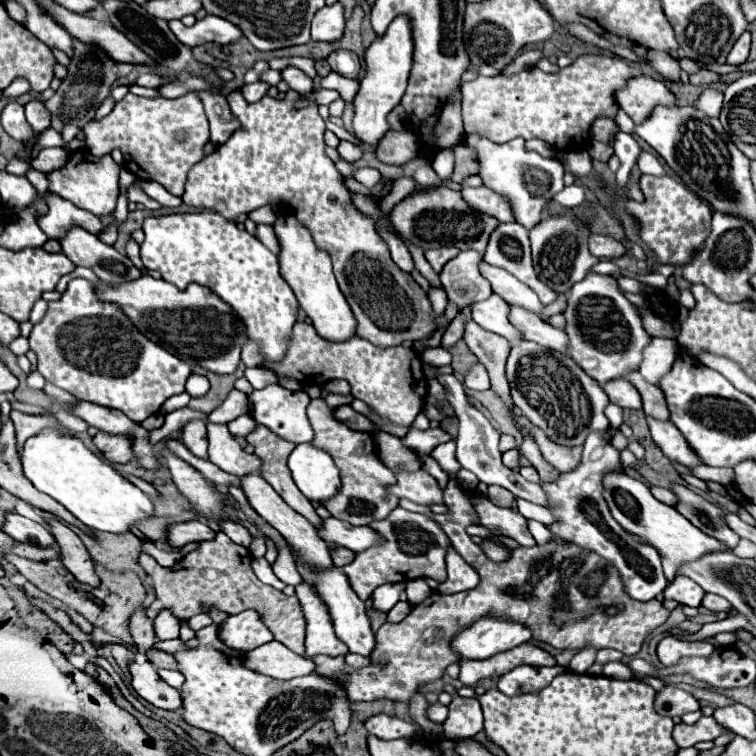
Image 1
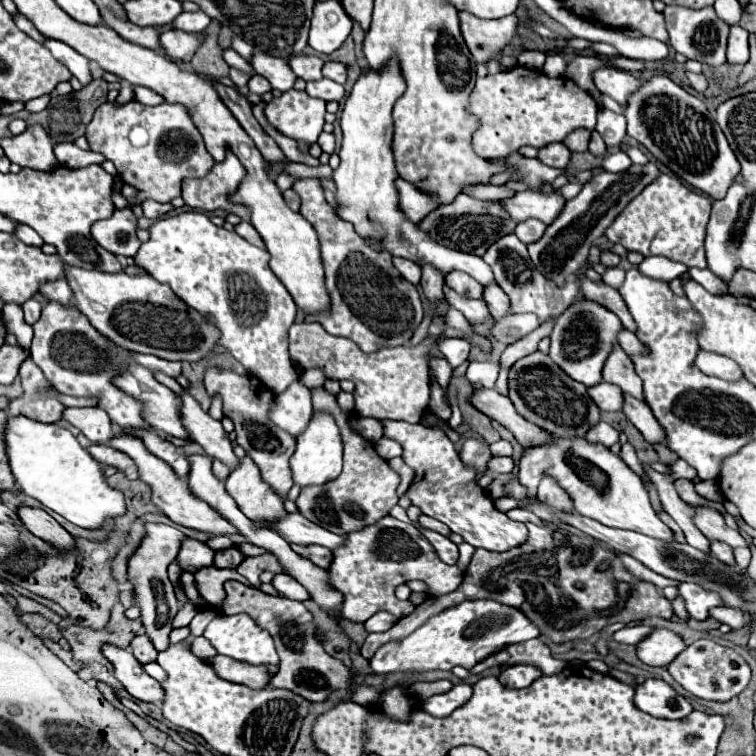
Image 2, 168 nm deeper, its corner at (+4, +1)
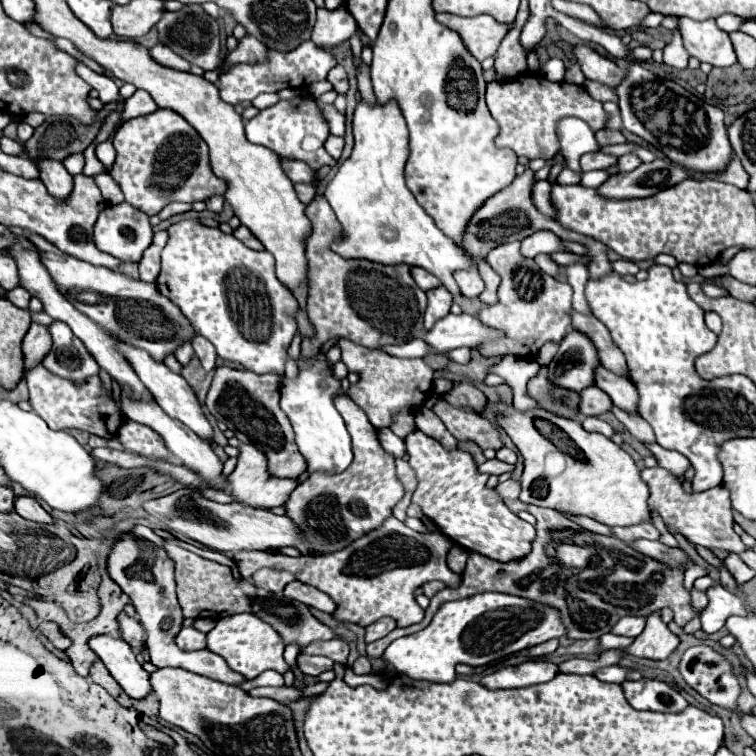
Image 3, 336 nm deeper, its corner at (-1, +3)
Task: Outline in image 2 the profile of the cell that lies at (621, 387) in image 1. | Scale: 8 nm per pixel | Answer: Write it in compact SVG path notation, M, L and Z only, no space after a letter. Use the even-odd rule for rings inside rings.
M603 381L603 383L587 389L587 393L601 411L621 411L621 407L623 407L623 391L617 385Z

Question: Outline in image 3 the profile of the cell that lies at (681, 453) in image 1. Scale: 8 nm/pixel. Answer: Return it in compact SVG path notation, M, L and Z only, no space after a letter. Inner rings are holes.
M598 367L596 371L596 385L610 395L612 403L632 415L638 415L638 391L634 389L634 383L626 377L614 375L612 371Z

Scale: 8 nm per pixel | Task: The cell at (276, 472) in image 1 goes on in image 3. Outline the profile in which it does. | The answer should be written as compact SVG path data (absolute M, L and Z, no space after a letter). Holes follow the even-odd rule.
M222 365L216 369L206 395L206 407L218 421L224 419L234 435L250 445L256 445L268 459L268 473L274 477L296 479L306 471L304 459L294 443L294 429L286 413L280 409L280 377L256 375L246 369Z

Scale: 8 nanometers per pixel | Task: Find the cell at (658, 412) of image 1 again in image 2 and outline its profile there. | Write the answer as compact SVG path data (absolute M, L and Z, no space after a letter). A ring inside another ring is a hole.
M619 345L613 347L613 351L609 353L609 357L605 361L603 381L621 387L621 391L633 395L635 399L643 399L641 379L639 379L639 375L635 375L633 361L627 357L627 353Z

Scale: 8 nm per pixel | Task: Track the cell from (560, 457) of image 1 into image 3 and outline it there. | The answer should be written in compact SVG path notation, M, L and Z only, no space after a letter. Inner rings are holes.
M456 381L454 389L446 393L446 401L454 407L468 407L476 413L482 413L488 407L488 397L468 381Z

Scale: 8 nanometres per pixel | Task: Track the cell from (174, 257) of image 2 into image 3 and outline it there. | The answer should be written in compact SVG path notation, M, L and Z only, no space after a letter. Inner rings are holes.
M184 219L168 227L168 243L162 249L162 271L156 283L160 293L180 305L198 335L206 337L222 359L240 363L252 373L274 373L284 377L288 347L298 331L298 301L274 275L274 257L268 251L254 251L234 235L226 235L198 219Z

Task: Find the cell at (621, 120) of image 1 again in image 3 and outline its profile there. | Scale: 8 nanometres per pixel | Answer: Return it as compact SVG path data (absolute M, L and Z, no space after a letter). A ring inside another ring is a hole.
M584 81L584 87L586 87L586 91L596 101L602 101L602 103L606 103L606 101L618 101L616 93L612 89L608 89L606 85L600 85L600 83L594 83L594 81Z

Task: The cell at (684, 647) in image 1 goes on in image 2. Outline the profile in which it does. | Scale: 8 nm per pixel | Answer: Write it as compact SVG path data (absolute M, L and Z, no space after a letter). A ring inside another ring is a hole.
M655 627L639 645L637 645L637 657L645 665L653 667L665 667L671 663L681 651L687 647L679 635L675 635L669 629Z

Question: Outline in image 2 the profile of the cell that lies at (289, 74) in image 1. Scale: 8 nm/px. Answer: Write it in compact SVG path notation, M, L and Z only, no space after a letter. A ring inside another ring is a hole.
M255 51L249 63L255 69L255 73L265 77L271 83L271 87L277 91L289 91L297 79L283 59Z

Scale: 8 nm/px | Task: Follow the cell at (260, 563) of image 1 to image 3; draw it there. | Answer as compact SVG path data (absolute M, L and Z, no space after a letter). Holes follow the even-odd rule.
M390 517L378 529L372 529L364 537L352 541L352 545L328 555L288 557L268 551L240 551L234 557L238 571L246 581L250 581L258 569L272 567L284 569L298 581L324 591L336 603L336 611L332 615L338 621L368 627L382 617L392 617L398 627L408 627L424 617L422 607L414 599L414 589L434 579L444 581L448 587L458 587L462 583L462 575L454 573L446 565L446 553L450 547L452 541L442 533L418 533L396 517Z

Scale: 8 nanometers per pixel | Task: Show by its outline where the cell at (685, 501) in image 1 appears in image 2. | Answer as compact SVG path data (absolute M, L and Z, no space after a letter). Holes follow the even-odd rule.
M711 543L711 553L713 553L719 561L723 561L723 563L727 563L727 565L735 565L733 549L731 549L727 543Z

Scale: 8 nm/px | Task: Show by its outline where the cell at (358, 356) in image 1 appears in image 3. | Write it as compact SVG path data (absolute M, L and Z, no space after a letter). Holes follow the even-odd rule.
M338 339L336 345L342 349L342 363L348 367L348 371L360 375L360 381L351 385L346 394L358 403L376 429L390 427L392 419L404 411L418 411L428 399L430 389L434 389L434 369L424 359L400 359L382 349L352 345L348 339Z

